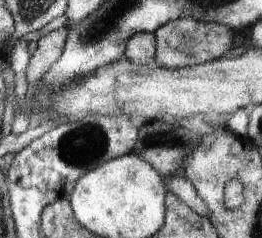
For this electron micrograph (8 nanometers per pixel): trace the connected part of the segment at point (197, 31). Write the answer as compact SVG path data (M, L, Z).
M180 18L168 22L153 32L155 36L154 63L168 70L176 70L176 68L190 68L190 66L224 58L225 54L233 50L234 33L234 30L226 28L224 24L196 22L192 18Z

